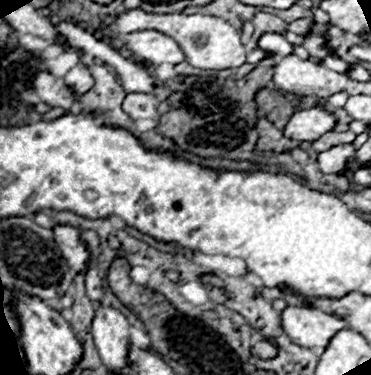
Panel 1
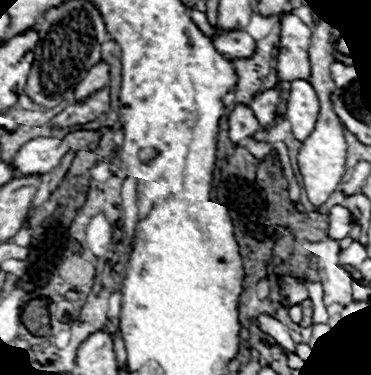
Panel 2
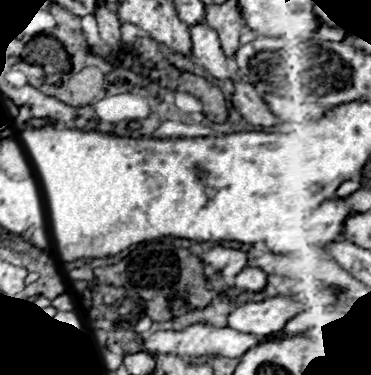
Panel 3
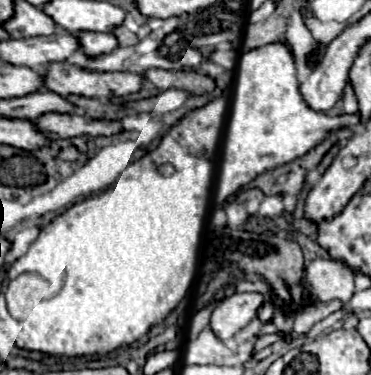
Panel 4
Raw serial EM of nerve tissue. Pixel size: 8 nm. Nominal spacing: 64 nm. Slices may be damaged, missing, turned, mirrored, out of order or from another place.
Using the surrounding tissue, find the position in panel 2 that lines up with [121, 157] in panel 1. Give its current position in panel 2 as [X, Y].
[187, 113]

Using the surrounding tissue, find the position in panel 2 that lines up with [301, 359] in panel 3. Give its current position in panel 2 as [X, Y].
[347, 70]

